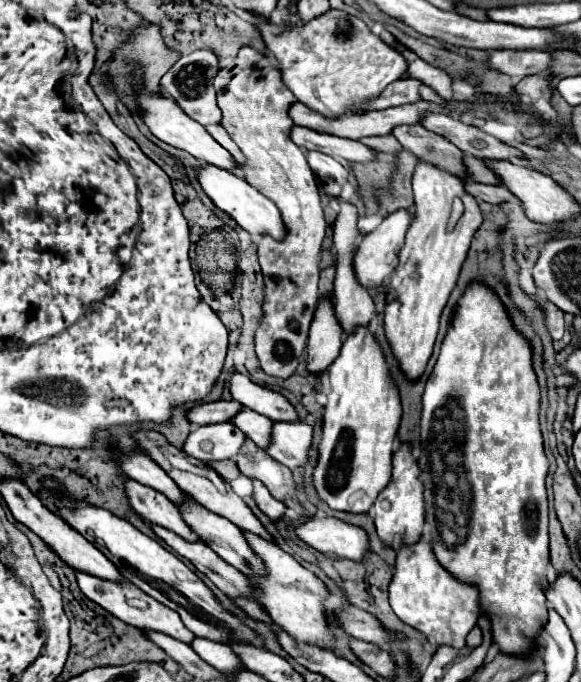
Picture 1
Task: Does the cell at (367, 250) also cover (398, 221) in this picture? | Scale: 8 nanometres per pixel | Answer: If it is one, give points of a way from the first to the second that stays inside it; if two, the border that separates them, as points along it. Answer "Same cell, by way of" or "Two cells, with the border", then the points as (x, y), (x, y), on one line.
Same cell, by way of (384, 239)

